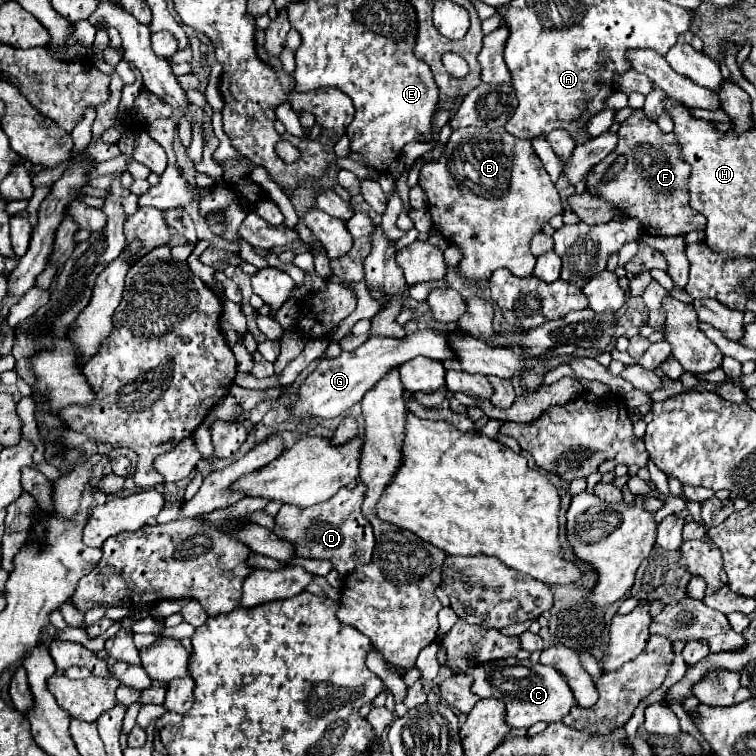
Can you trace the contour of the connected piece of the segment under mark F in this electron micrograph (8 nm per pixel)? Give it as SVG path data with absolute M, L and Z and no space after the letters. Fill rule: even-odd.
M637 109L627 121L621 123L617 149L593 167L593 173L587 181L587 191L609 199L617 205L617 209L623 209L625 215L639 219L645 233L649 235L687 235L691 231L705 229L705 215L697 213L687 203L689 175L691 169L679 155L679 143L675 143L675 135L663 133L655 121L651 121L641 109ZM619 155L625 157L625 167L619 171L619 175L615 175L615 179L611 179L609 183L601 183L605 171L617 161Z

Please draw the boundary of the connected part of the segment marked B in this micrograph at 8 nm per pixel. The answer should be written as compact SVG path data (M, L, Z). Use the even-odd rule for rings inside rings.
M489 127L455 129L445 145L445 153L439 163L427 163L421 167L419 185L429 197L429 213L435 229L453 245L463 251L459 273L467 279L489 279L495 269L509 269L517 277L533 273L535 257L529 251L529 241L541 227L563 211L559 191L555 189L541 159L535 155L531 141L515 139L511 133Z

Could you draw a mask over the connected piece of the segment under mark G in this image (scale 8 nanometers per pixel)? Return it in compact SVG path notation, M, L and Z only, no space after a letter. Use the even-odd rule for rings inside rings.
M461 327L455 329L417 329L413 335L405 335L403 339L393 339L393 337L375 337L371 335L359 349L351 353L341 353L339 357L333 359L323 359L319 367L305 379L299 401L293 407L293 415L297 419L319 415L323 419L339 417L343 411L347 411L351 405L359 403L363 395L379 381L387 371L401 367L403 363L415 359L415 357L429 357L435 361L445 361L445 359L455 359L455 353L451 351L451 345L447 345L447 335L451 331L463 331Z

